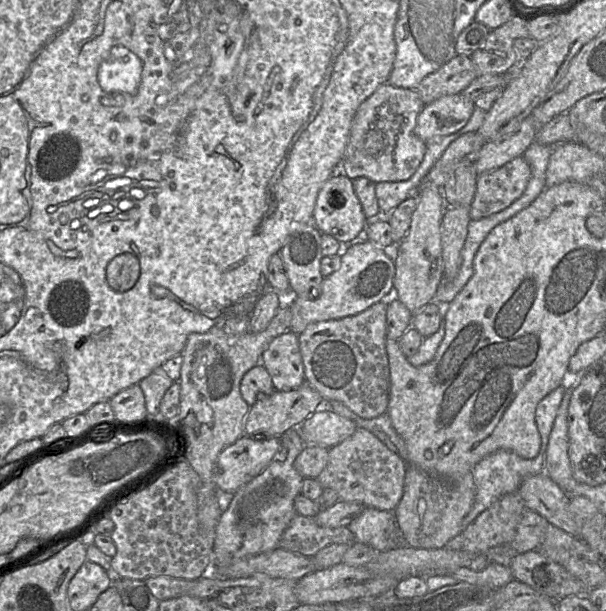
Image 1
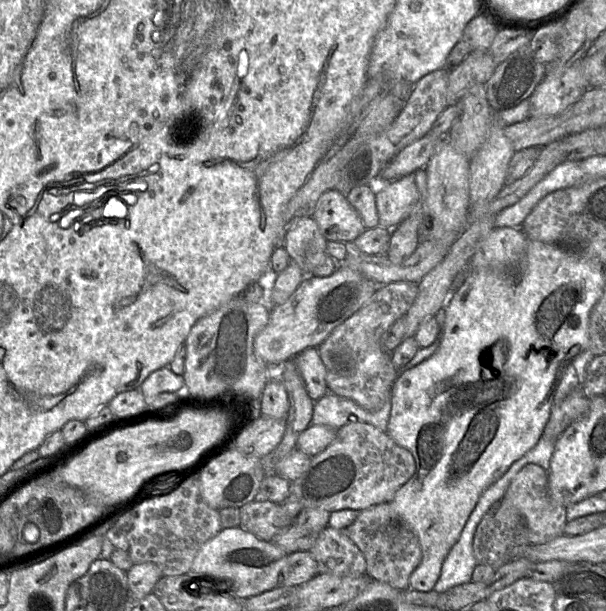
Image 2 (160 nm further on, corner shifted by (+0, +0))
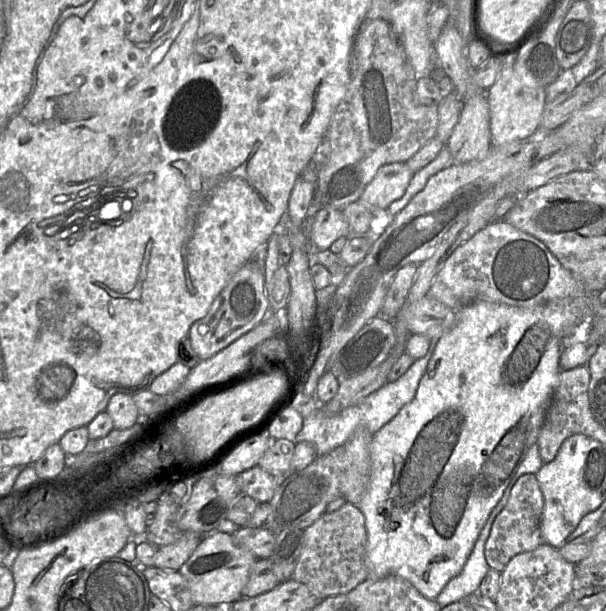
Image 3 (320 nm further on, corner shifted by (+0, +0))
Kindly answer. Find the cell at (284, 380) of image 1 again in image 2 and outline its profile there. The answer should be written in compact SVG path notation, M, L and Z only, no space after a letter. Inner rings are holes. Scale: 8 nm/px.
M307 348L293 358L309 396L317 401L329 390L326 383L326 368L317 348Z

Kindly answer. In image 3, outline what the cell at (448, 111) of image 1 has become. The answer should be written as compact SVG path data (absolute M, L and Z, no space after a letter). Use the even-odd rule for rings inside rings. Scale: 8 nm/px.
M407 162L383 165L366 186L359 200L375 214L381 214L392 202L404 195L413 174Z

